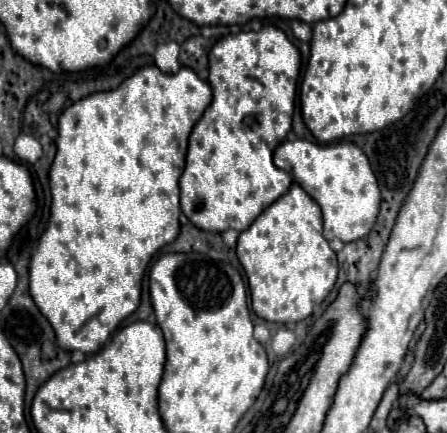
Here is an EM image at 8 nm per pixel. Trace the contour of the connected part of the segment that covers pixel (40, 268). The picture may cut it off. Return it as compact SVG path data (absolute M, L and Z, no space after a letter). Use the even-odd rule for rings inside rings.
M145 65L145 67L137 69L131 77L127 77L117 89L91 93L91 95L79 99L77 103L73 103L71 107L67 107L59 115L59 121L57 121L57 133L59 135L55 139L57 155L55 155L55 161L49 169L51 215L49 215L47 229L39 237L37 249L31 253L29 291L31 291L31 297L33 297L35 305L39 307L39 311L49 319L49 323L55 331L55 337L57 337L57 345L65 347L65 351L79 349L85 355L97 353L101 349L101 343L105 343L109 339L109 335L117 329L117 325L137 309L139 297L141 297L141 279L143 279L143 273L145 273L151 257L161 247L165 247L167 243L171 243L179 235L179 215L181 215L181 209L179 209L179 177L181 177L181 171L185 167L187 139L189 139L189 131L193 129L193 123L197 123L197 119L201 119L205 107L209 107L211 97L213 97L211 87L205 81L201 81L195 75L195 71L189 67L181 67L177 73L161 73L159 67ZM77 145L87 147L87 151L77 149Z

